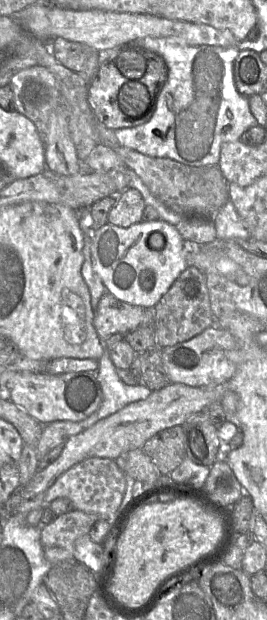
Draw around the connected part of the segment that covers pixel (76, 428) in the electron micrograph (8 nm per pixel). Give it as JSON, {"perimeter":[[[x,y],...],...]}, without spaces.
{"perimeter":[[[106,346],[103,355],[99,359],[96,375],[103,395],[99,408],[81,421],[52,422],[53,426],[62,429],[67,436],[73,436],[84,431],[99,420],[117,412],[126,405],[146,399],[152,393],[152,390],[146,386],[140,384],[127,385],[120,380],[117,375],[117,368],[110,358]]]}

